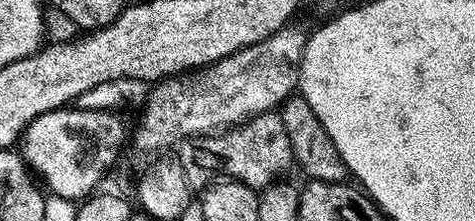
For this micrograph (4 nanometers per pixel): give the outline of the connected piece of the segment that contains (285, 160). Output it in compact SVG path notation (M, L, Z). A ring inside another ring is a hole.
M278 113L260 115L227 133L186 139L178 147L178 158L193 189L203 189L217 177L237 179L248 187L263 189L279 180L283 176L280 174L294 163L286 125L282 125L282 117Z

